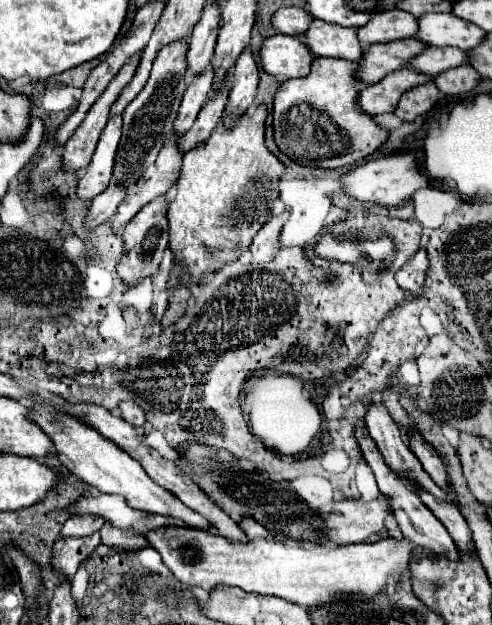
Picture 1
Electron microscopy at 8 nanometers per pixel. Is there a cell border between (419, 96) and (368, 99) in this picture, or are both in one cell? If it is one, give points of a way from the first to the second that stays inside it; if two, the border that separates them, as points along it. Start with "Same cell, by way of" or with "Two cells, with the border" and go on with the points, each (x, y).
Two cells, with the border (394, 112), (399, 100), (406, 91), (410, 91), (410, 89), (419, 87), (424, 83), (433, 82)

